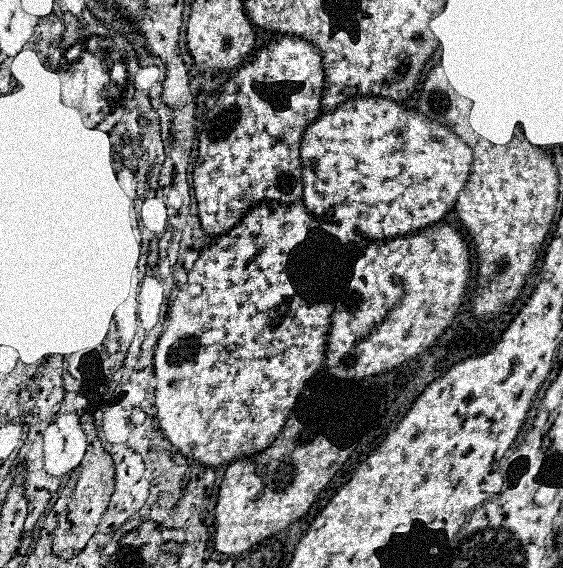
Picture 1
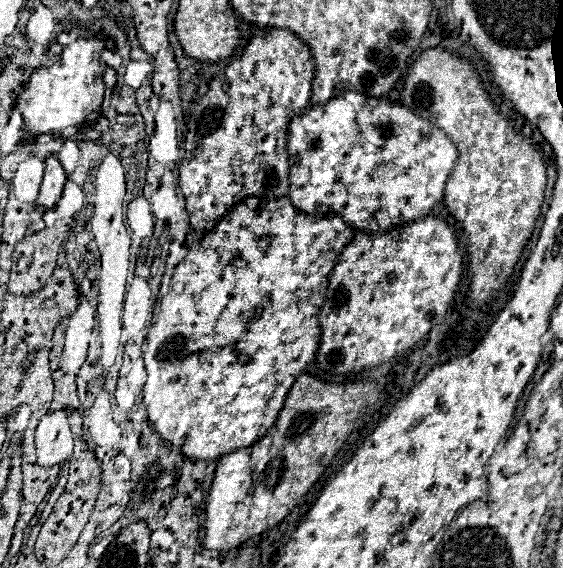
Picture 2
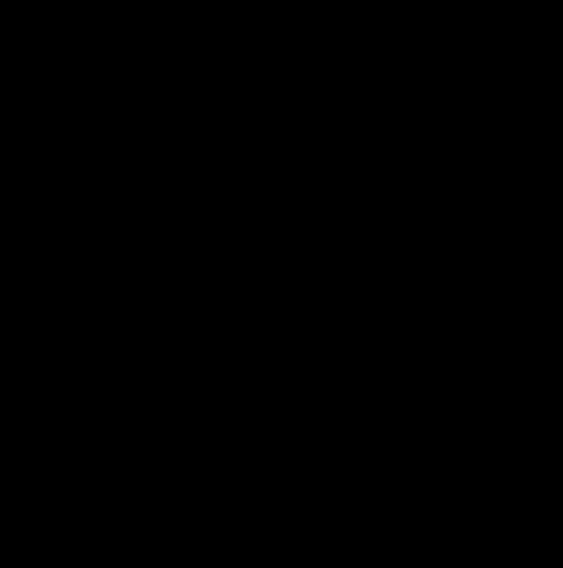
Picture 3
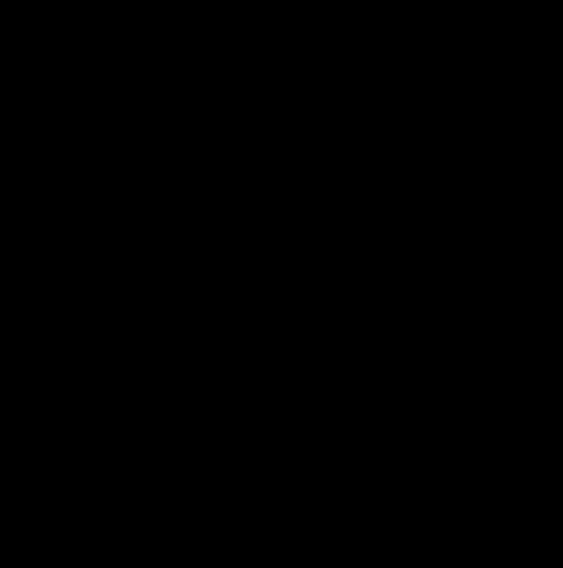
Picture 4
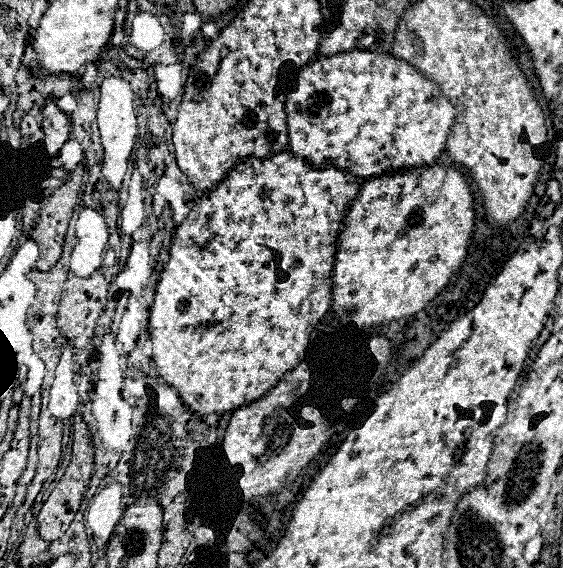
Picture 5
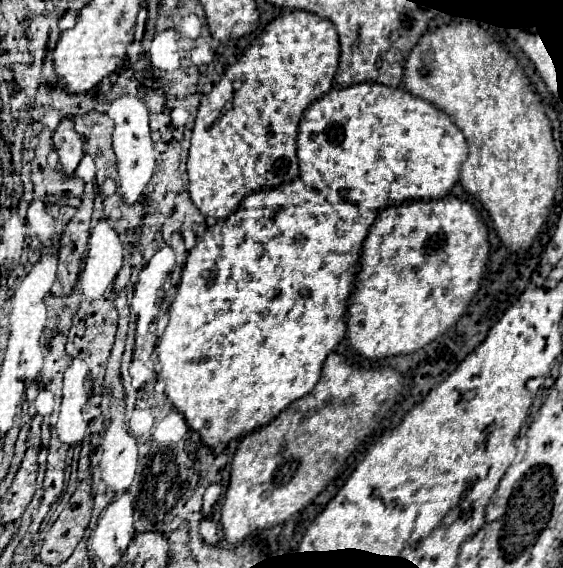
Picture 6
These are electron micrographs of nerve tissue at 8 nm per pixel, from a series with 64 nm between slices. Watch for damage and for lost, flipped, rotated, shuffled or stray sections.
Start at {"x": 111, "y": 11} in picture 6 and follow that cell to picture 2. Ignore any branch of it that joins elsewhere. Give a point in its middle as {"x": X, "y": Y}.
{"x": 65, "y": 92}

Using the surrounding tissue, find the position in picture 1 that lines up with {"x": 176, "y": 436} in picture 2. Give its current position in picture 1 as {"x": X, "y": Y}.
{"x": 188, "y": 437}

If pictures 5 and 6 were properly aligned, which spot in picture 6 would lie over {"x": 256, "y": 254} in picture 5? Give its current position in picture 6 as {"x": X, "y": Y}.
{"x": 266, "y": 287}

